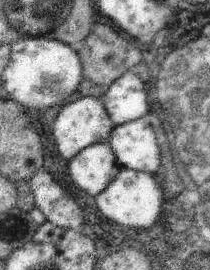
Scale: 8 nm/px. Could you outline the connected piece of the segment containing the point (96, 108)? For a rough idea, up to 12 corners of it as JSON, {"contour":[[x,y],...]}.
{"contour":[[101,99],[63,105],[52,128],[67,162],[115,127]]}

